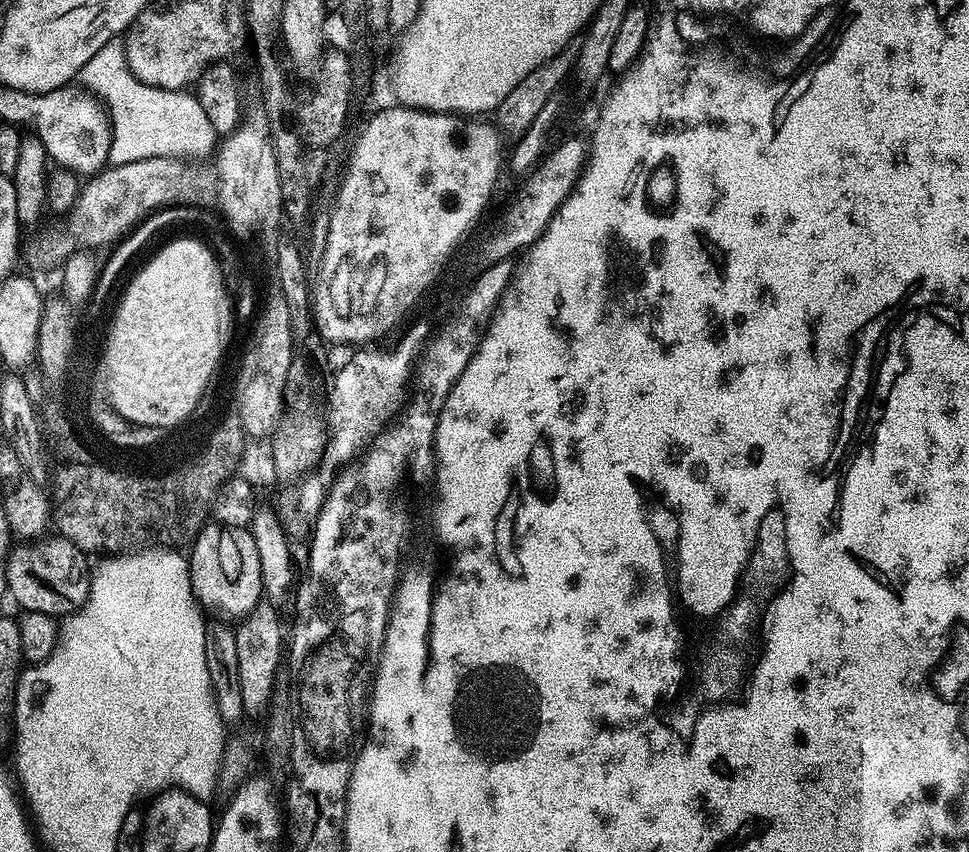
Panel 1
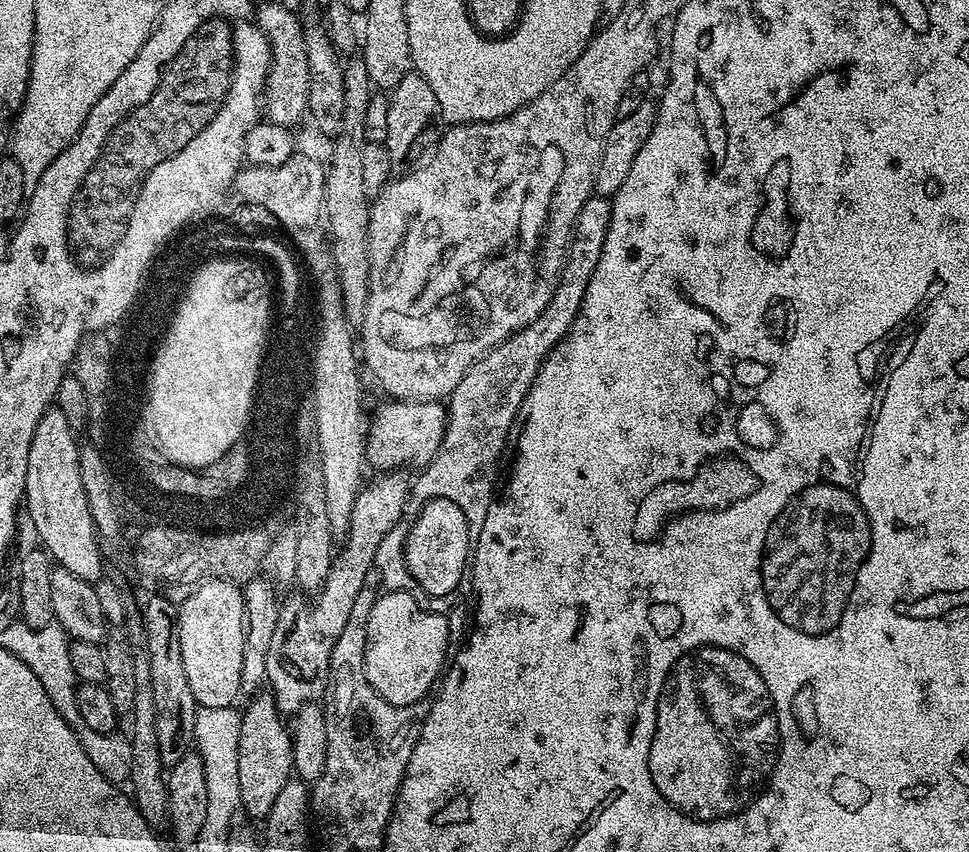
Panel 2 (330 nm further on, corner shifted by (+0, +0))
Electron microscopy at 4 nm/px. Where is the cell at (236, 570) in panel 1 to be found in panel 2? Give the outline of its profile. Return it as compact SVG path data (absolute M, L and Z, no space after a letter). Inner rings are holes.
M226 580L207 587L195 585L179 601L176 629L182 646L182 666L186 666L186 678L190 678L190 690L197 705L200 708L233 707L237 703L236 695L242 692L245 638L244 600L234 584Z

